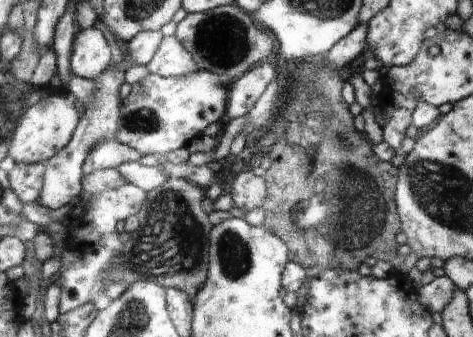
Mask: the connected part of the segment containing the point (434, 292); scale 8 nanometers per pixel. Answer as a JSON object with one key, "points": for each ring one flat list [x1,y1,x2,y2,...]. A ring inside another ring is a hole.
{"points":[[447,275,438,276,430,284,417,287,417,300,430,314,441,314,446,304,452,300,455,285]]}

